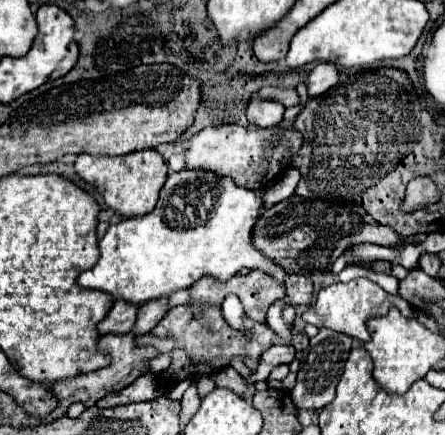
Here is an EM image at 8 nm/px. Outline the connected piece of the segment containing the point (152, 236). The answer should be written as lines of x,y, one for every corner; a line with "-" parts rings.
189,169
171,173
157,207
149,215
123,219
107,229
99,241
101,257
97,265
83,271
77,283
133,305
169,297
205,275
227,281
245,267
261,269
283,283
285,271
251,245
251,229
259,217
259,209
259,193
237,187
229,177

